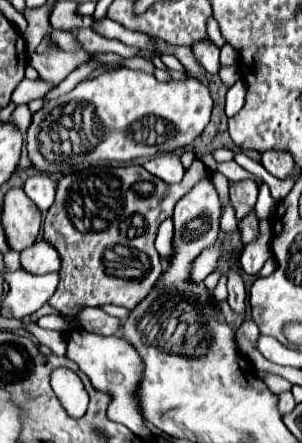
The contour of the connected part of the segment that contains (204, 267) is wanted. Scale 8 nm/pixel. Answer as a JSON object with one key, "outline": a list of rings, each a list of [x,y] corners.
{"outline":[[[220,240],[204,250],[194,262],[192,262],[192,268],[190,268],[190,282],[194,284],[200,284],[210,272],[216,270],[216,264],[218,264],[218,258],[220,258]]]}

